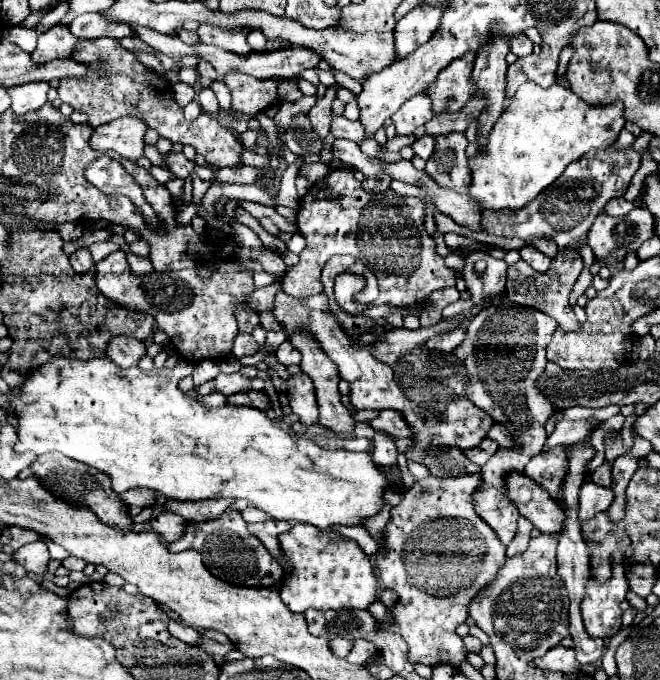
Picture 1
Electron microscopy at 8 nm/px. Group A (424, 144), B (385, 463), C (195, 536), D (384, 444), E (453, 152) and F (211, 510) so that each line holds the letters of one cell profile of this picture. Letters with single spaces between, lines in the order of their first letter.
A
B D
C
E
F

